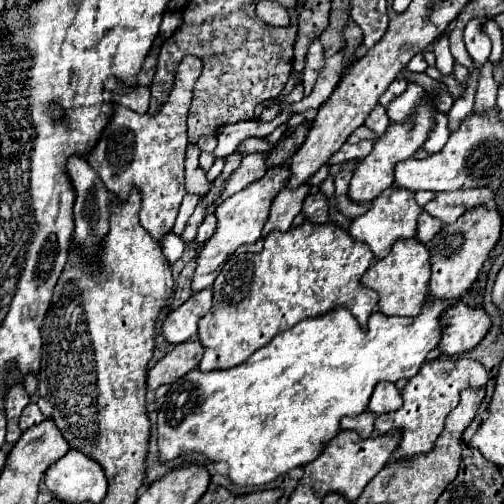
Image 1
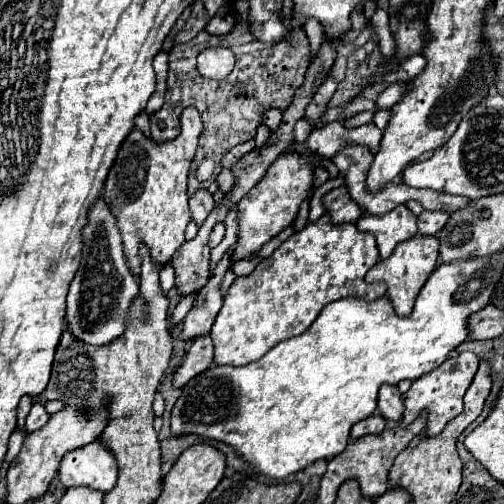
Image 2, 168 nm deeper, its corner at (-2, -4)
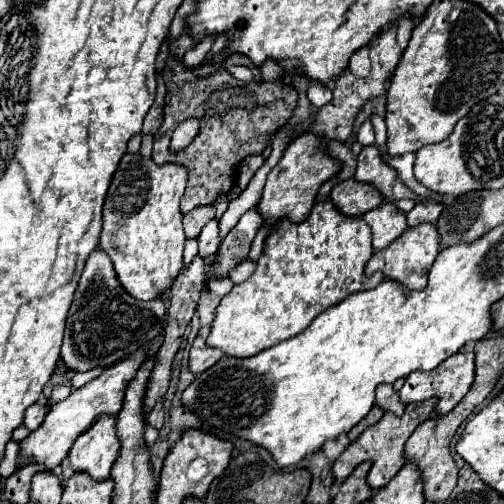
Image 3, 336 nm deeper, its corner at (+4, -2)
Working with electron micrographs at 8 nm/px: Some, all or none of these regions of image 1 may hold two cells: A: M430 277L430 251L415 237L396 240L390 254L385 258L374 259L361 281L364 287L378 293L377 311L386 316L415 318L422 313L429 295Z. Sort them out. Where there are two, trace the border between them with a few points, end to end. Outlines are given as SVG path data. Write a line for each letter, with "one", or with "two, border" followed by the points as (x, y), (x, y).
A: one

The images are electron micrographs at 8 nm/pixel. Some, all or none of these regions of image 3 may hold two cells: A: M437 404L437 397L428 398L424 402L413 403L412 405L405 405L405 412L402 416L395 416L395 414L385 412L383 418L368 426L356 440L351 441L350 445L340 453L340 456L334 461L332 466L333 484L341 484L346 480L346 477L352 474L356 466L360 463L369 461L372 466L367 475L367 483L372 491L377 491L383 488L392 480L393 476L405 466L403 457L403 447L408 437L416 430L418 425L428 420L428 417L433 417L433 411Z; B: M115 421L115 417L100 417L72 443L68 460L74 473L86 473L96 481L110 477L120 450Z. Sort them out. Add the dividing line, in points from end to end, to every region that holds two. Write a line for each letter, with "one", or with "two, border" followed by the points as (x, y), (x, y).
A: one
B: one

